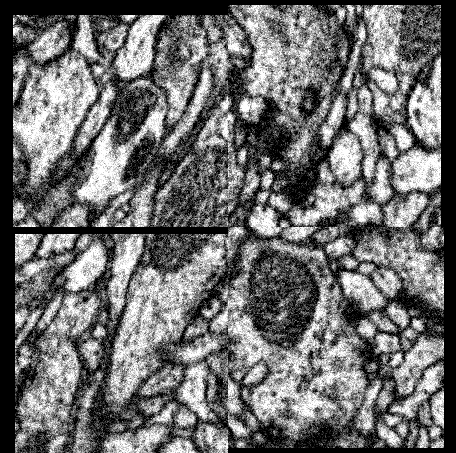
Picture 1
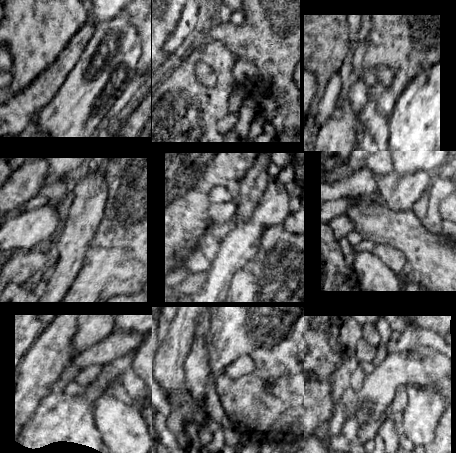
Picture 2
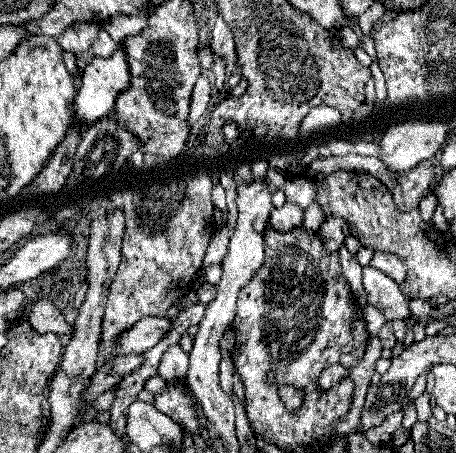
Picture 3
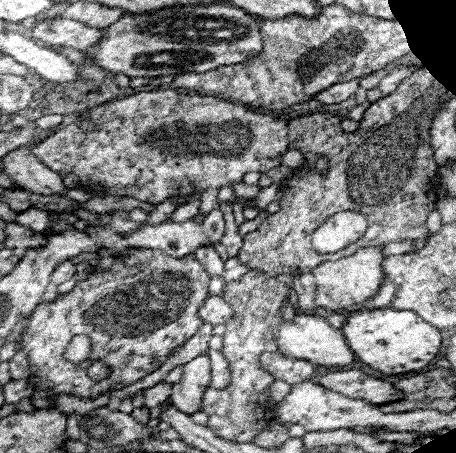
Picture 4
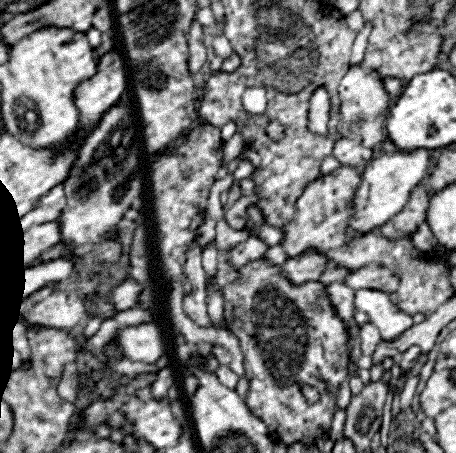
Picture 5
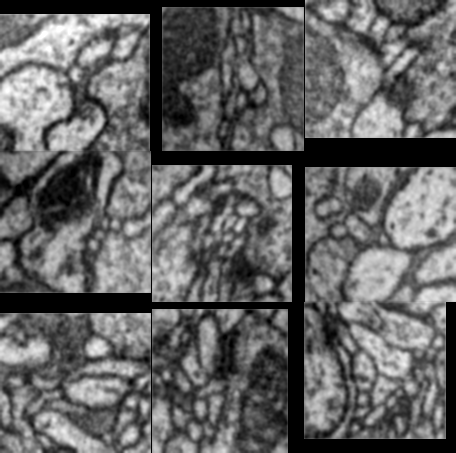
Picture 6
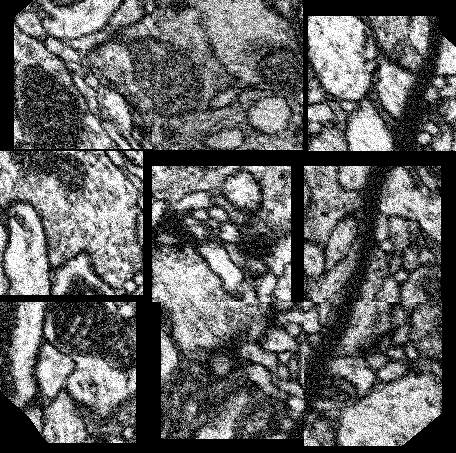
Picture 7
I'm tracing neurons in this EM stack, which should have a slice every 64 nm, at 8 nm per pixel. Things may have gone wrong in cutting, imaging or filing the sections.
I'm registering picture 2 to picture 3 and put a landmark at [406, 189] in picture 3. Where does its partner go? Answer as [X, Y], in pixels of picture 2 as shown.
[399, 198]

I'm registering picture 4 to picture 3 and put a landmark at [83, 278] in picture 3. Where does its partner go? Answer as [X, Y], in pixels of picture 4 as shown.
[64, 112]

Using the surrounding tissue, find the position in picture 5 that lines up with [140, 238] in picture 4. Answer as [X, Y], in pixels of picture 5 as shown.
[210, 299]

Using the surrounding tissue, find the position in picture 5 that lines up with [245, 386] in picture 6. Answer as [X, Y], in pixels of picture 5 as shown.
[255, 329]

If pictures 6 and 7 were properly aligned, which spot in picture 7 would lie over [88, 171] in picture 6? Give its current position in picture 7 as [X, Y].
[78, 277]

